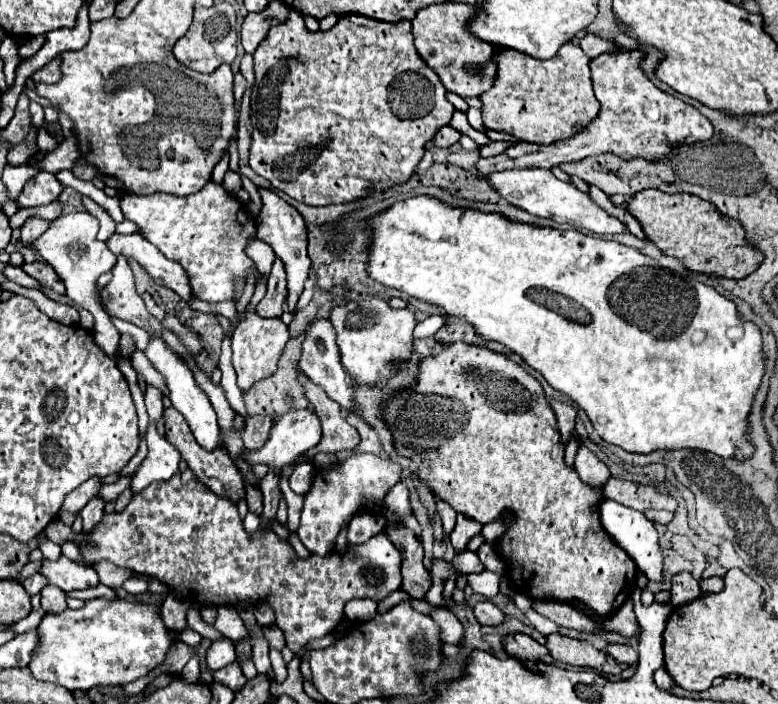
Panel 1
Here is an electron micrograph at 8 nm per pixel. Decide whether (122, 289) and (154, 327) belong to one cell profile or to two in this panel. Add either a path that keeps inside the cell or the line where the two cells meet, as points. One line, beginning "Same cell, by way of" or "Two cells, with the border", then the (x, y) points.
Same cell, by way of (127, 294)

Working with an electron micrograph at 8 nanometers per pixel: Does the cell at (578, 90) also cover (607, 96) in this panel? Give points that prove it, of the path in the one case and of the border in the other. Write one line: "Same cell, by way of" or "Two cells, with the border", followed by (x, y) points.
Two cells, with the border (582, 128), (588, 126), (601, 110), (601, 104), (594, 94), (591, 81), (589, 65), (591, 59)

